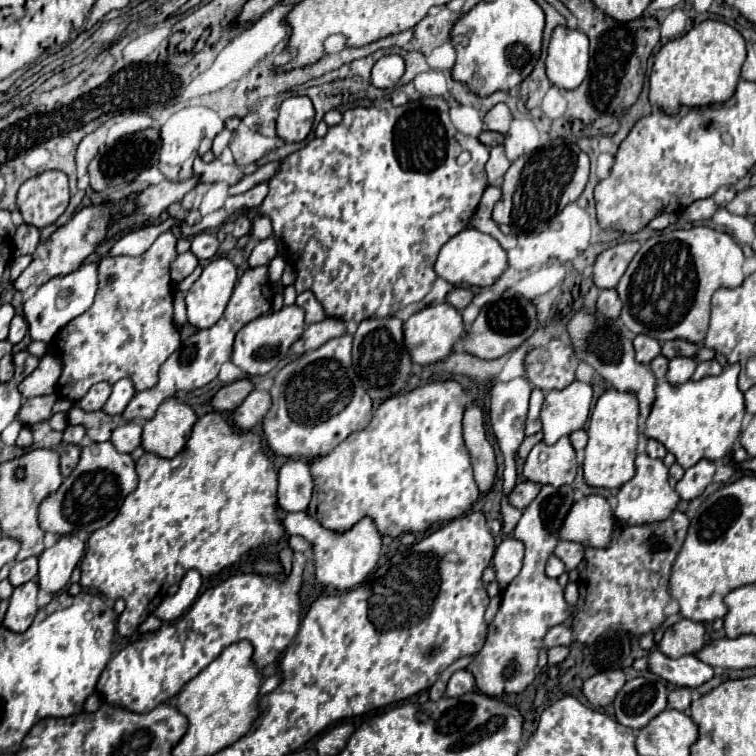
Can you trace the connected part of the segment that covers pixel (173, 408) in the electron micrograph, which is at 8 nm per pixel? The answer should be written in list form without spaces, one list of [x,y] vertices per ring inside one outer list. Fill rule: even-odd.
[[[176,398],[164,400],[154,418],[144,424],[142,448],[162,458],[174,458],[188,442],[196,420],[198,416],[188,404]]]

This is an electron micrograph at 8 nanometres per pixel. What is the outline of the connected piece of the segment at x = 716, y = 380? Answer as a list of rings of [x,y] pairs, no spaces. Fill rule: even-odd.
[[[732,364],[732,366],[724,368],[722,374],[706,376],[698,382],[688,380],[688,382],[678,384],[678,386],[668,384],[668,382],[658,384],[656,386],[656,402],[654,402],[652,412],[646,420],[644,436],[662,442],[666,446],[666,450],[676,456],[676,462],[682,468],[692,468],[694,464],[698,464],[698,460],[710,460],[710,462],[722,460],[726,454],[730,454],[730,450],[732,450],[732,446],[738,440],[740,430],[742,430],[744,394],[738,388],[738,372],[740,372],[740,366]]]

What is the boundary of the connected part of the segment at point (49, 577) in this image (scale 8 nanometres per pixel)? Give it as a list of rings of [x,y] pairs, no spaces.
[[[66,534],[62,536],[52,548],[46,548],[40,560],[38,570],[38,586],[50,594],[58,594],[68,586],[70,574],[76,568],[84,554],[84,542],[74,536]]]

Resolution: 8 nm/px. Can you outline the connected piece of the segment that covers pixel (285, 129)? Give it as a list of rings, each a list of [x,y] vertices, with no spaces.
[[[290,96],[280,106],[276,120],[278,136],[284,142],[302,142],[314,124],[314,106],[306,96]]]

